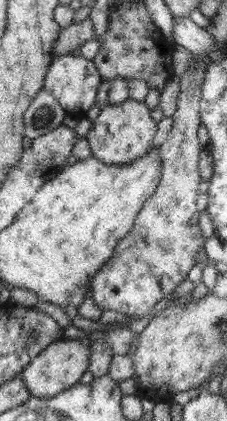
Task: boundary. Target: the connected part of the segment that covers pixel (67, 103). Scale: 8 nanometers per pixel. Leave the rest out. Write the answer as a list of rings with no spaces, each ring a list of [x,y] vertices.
[[[71,54],[54,56],[43,89],[49,91],[68,114],[83,118],[95,104],[103,80],[91,60]]]

